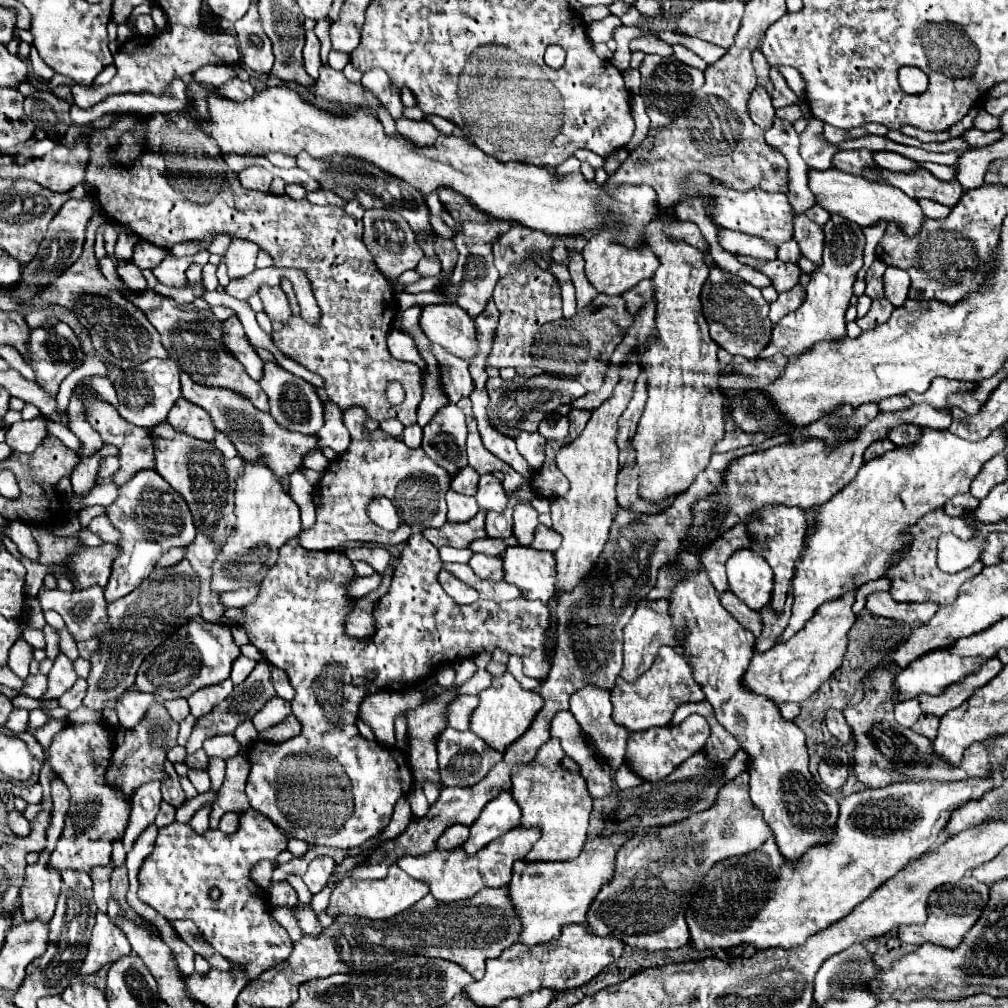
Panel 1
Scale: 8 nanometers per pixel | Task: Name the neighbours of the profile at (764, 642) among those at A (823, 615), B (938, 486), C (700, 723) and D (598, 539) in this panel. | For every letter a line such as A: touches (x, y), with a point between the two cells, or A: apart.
A: touches (766, 650)
B: touches (791, 611)
C: apart
D: apart

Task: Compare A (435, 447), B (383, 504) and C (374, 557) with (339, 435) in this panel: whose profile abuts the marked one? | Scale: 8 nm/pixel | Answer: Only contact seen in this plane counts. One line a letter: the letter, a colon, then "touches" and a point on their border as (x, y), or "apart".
A: apart
B: apart
C: apart

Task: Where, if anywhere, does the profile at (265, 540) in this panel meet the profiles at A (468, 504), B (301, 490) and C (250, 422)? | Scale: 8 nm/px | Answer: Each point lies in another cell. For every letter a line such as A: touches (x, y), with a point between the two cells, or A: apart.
A: apart
B: touches (299, 509)
C: touches (265, 466)

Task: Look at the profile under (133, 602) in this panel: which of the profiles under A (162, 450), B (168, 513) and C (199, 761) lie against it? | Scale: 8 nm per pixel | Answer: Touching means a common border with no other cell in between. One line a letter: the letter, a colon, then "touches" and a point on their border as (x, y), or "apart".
A: touches (198, 583)
B: touches (135, 588)
C: apart

